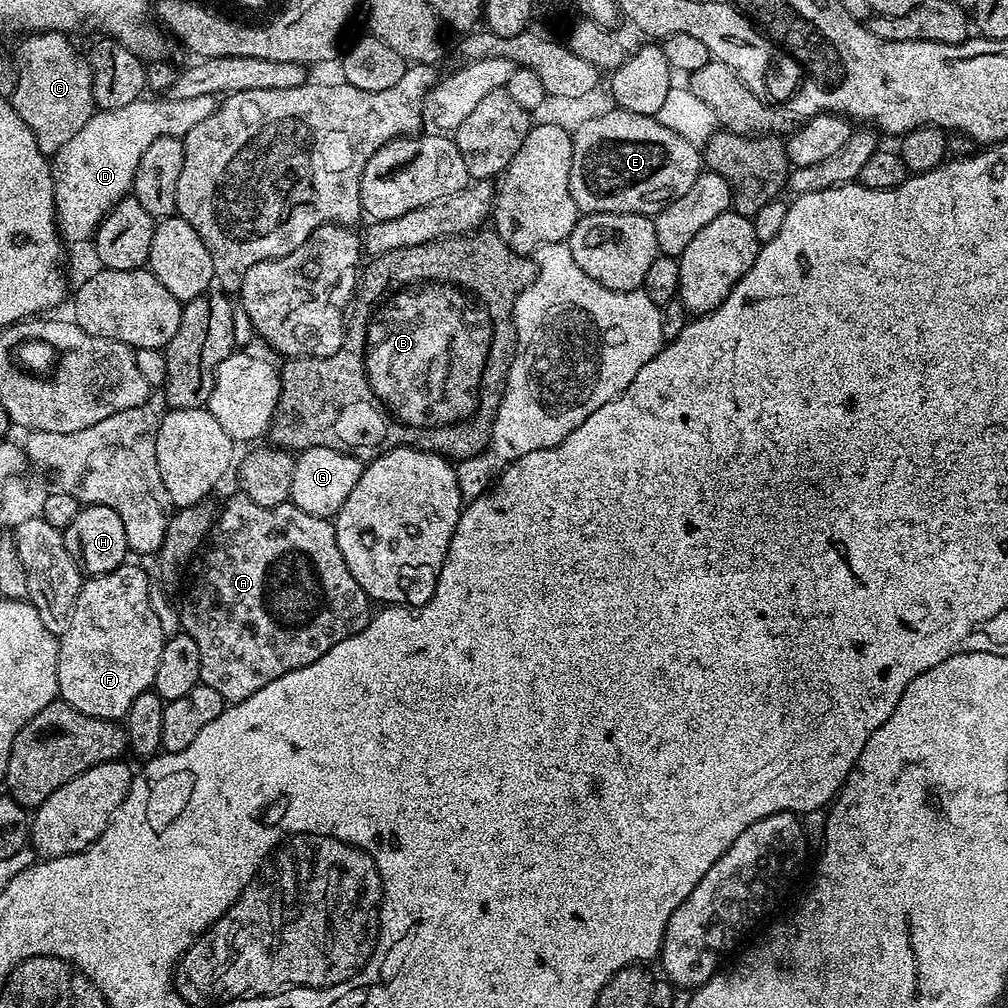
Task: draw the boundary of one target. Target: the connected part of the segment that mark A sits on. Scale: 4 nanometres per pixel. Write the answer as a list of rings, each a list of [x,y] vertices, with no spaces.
[[[235,494],[224,504],[220,513],[215,513],[210,524],[210,531],[206,537],[206,547],[199,557],[200,569],[196,572],[196,581],[188,588],[184,601],[179,601],[180,627],[183,635],[194,638],[198,645],[198,662],[200,663],[200,683],[210,686],[210,690],[218,690],[225,702],[237,704],[250,694],[258,694],[262,686],[270,686],[274,678],[282,678],[294,670],[302,670],[302,666],[310,666],[326,654],[326,650],[334,650],[338,642],[358,634],[368,625],[370,619],[370,601],[368,595],[354,582],[354,574],[346,566],[346,558],[342,558],[342,550],[338,550],[338,538],[336,526],[332,520],[323,520],[314,514],[306,514],[306,510],[298,510],[294,503],[279,504],[273,508],[258,506],[250,497],[243,494]]]

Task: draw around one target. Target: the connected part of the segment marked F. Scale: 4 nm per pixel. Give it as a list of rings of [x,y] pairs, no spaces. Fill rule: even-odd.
[[[132,563],[120,564],[101,576],[88,576],[81,583],[70,626],[66,626],[58,640],[59,699],[87,716],[117,722],[123,721],[130,710],[130,702],[134,702],[138,694],[152,688],[154,670],[158,670],[158,658],[162,658],[162,646],[166,639],[154,614],[154,606],[150,606],[149,573]]]

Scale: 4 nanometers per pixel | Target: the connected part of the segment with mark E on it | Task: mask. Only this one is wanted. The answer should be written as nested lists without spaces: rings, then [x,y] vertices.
[[[611,110],[592,118],[572,132],[572,165],[570,166],[570,194],[581,213],[627,212],[655,217],[670,202],[682,198],[702,171],[702,152],[697,145],[686,142],[682,134],[674,134],[654,116],[630,114]]]

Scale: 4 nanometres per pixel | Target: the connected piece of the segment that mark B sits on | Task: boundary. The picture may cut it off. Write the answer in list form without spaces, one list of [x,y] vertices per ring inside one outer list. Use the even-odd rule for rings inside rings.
[[[481,230],[467,236],[453,236],[447,240],[432,240],[429,244],[410,246],[403,249],[402,256],[408,259],[408,264],[401,266],[401,276],[382,278],[380,290],[370,298],[370,302],[366,302],[364,308],[360,308],[362,334],[360,340],[354,342],[354,346],[350,346],[350,342],[344,342],[333,356],[301,356],[283,361],[284,368],[282,364],[279,369],[280,401],[270,429],[271,443],[275,447],[287,448],[296,454],[307,448],[333,448],[346,452],[355,449],[356,444],[352,437],[352,420],[356,424],[364,420],[364,432],[372,439],[376,450],[387,450],[393,446],[421,448],[423,452],[437,452],[439,456],[453,462],[464,460],[455,465],[456,477],[461,497],[471,502],[488,491],[509,464],[534,450],[558,446],[570,433],[578,430],[578,426],[582,426],[582,422],[586,422],[586,418],[590,418],[594,410],[622,395],[630,382],[638,378],[638,370],[642,370],[642,366],[646,366],[650,358],[658,355],[666,343],[662,334],[662,310],[657,304],[650,302],[644,291],[616,292],[600,285],[574,262],[574,255],[564,242],[542,246],[535,252],[533,259],[531,255],[510,250],[510,246],[506,246],[506,242],[502,242],[495,231]],[[491,440],[492,448],[486,449],[481,456],[476,456]]]

